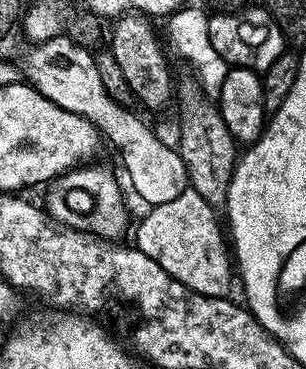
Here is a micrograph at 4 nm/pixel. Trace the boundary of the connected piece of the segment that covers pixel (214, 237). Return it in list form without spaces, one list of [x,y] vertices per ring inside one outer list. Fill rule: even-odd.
[[[188,188],[167,204],[161,204],[157,210],[147,212],[151,214],[140,220],[135,230],[134,245],[145,252],[145,256],[157,260],[157,264],[161,264],[169,276],[193,292],[210,298],[228,297],[232,293],[231,282],[233,286],[233,258],[220,219],[219,222],[215,219],[216,211],[205,200],[205,196]]]

